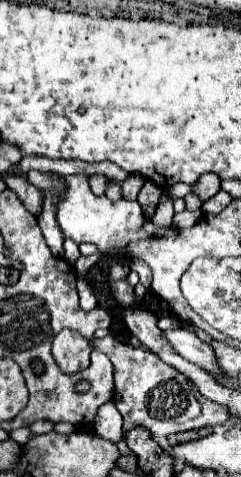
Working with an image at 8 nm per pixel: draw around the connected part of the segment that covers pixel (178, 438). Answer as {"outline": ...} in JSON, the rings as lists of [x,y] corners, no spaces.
{"outline":[[[198,429],[198,431],[176,433],[176,435],[170,435],[170,437],[168,437],[168,443],[170,443],[170,447],[174,447],[174,445],[178,445],[178,443],[188,443],[188,441],[194,441],[196,437],[204,437],[204,435],[208,435],[208,433],[210,433],[210,429]]]}

